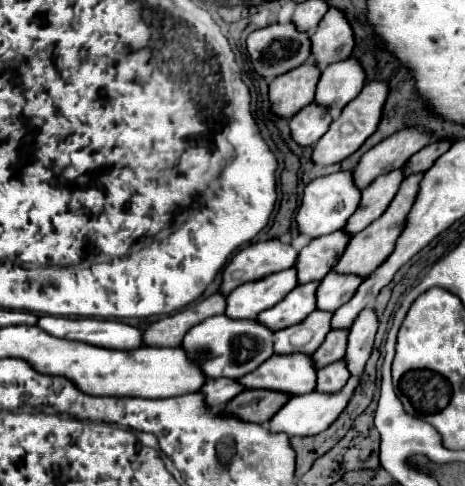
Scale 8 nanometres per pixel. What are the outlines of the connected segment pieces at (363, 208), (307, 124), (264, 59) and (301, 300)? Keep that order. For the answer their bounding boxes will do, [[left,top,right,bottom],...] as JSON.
[[342,170,404,236],[290,104,332,146],[246,24,310,80],[256,282,318,332]]

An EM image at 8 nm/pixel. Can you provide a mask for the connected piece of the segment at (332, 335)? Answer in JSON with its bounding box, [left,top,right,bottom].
[312,330,348,368]

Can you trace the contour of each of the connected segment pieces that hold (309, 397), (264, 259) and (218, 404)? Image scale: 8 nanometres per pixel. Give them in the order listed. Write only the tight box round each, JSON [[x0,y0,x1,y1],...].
[[270,378,358,436],[220,240,298,296],[200,380,242,412]]

